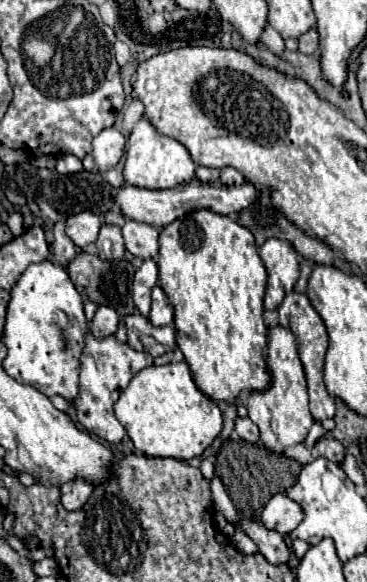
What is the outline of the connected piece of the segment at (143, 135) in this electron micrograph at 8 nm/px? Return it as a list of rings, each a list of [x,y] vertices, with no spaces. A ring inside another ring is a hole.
[[[141,118],[135,124],[135,128],[129,136],[129,148],[127,148],[125,156],[127,156],[125,158],[125,168],[123,168],[125,182],[133,184],[133,186],[139,186],[139,188],[165,190],[165,188],[185,184],[195,176],[195,164],[193,164],[187,148],[181,142],[159,134],[149,124],[149,120],[145,120],[145,118]]]

